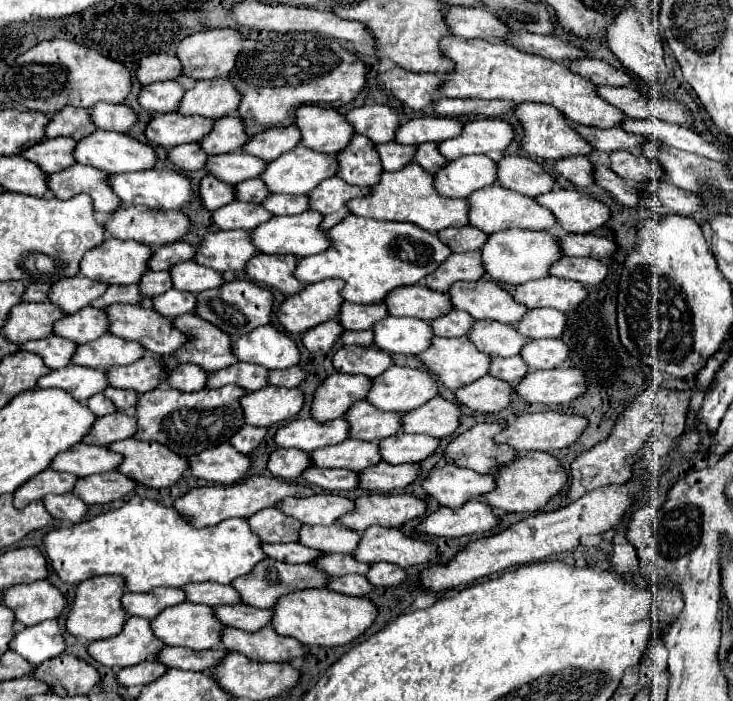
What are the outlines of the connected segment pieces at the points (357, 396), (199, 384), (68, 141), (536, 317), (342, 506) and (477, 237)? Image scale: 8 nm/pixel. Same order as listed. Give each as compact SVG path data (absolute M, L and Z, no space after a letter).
M334 373L330 375L318 389L316 389L316 397L312 403L312 417L316 421L332 421L336 417L344 417L348 413L348 409L356 403L366 399L368 389L372 385L370 377L364 375L344 375L344 373Z
M192 363L178 365L176 369L170 371L166 379L170 387L182 389L182 391L202 391L206 387L206 381L208 381L208 373Z
M56 137L56 139L44 139L36 143L32 149L26 149L22 155L38 163L46 173L56 173L76 163L76 159L72 157L74 147L76 141L72 137Z
M532 309L528 311L522 321L516 325L518 331L532 339L542 337L562 337L566 329L566 315L558 309Z
M314 495L314 497L288 497L280 509L308 525L332 525L342 515L354 511L354 501L342 495Z
M450 227L438 233L438 237L448 243L448 247L454 253L466 253L466 251L480 251L484 241L488 239L486 233L482 233L476 227Z

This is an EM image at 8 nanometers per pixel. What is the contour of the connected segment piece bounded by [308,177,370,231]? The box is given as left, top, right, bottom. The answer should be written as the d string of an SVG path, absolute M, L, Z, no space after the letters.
M330 177L322 181L308 197L310 197L310 209L320 211L324 215L320 227L328 231L332 229L332 225L340 223L344 217L350 215L350 209L346 207L350 199L366 197L366 195L370 195L370 187L356 187L356 185L348 185L340 177Z

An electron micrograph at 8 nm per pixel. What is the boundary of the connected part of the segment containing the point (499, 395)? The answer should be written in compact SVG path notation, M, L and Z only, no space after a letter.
M486 375L468 387L460 387L454 393L462 405L478 413L502 411L512 403L512 397L514 397L512 383L500 381L492 375Z

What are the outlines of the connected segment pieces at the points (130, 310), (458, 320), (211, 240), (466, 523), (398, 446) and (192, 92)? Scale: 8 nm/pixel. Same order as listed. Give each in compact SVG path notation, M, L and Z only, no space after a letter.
M110 305L108 307L110 333L122 339L140 341L148 351L162 357L172 355L188 339L170 319L144 305Z
M452 309L448 315L434 319L430 325L436 333L456 333L456 335L438 335L438 337L464 337L470 333L474 319L470 313L464 313L460 309Z
M218 231L206 235L202 245L198 247L198 255L194 261L220 273L242 271L250 257L258 253L260 251L252 245L250 231Z
M472 499L458 509L440 507L436 513L428 515L418 525L418 531L436 535L436 537L462 537L462 535L486 533L494 529L498 523L500 523L500 517L494 513L490 505L478 499Z
M398 433L380 441L382 459L396 465L396 463L420 463L426 457L434 455L440 445L440 439L428 435L408 435Z
M208 79L196 81L192 89L186 91L180 105L180 113L236 113L240 105L240 91L230 79Z

